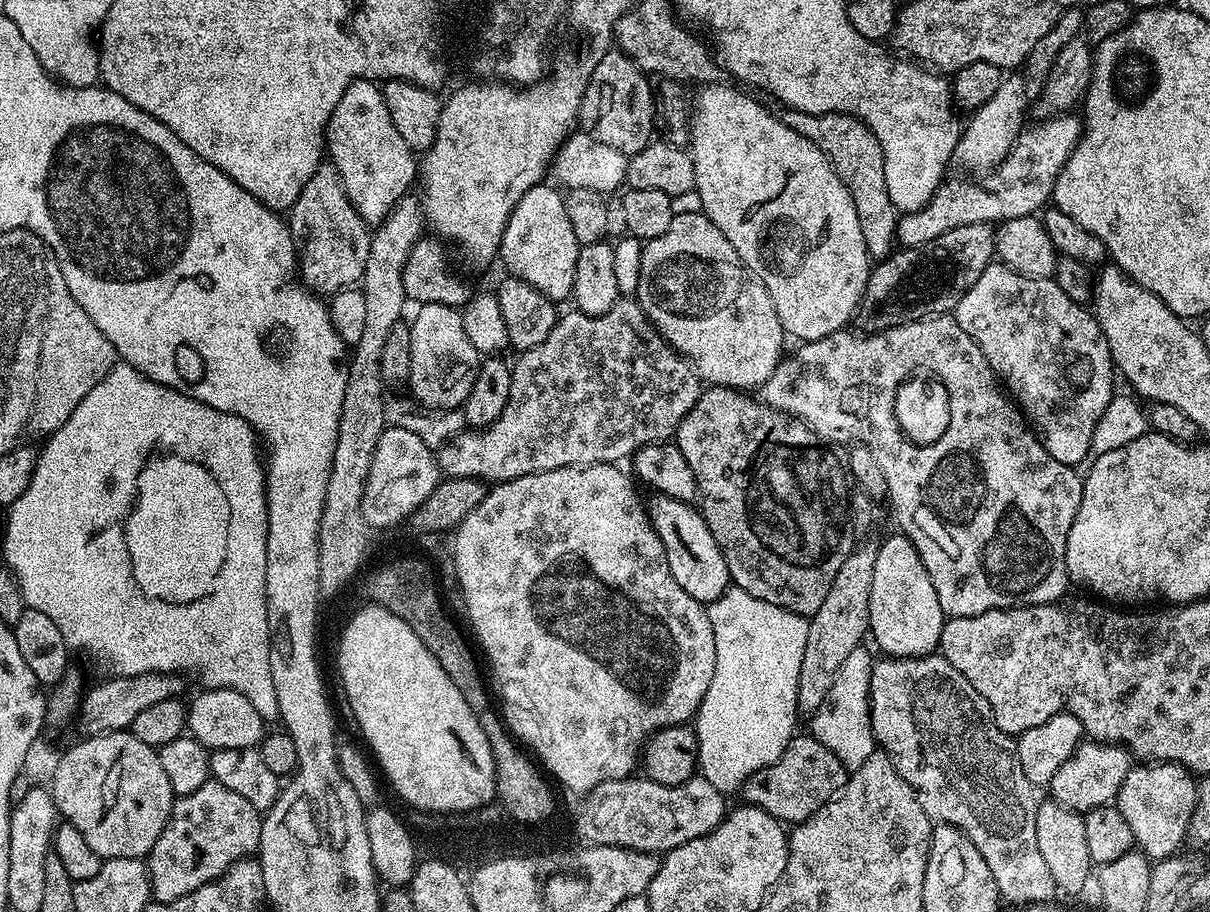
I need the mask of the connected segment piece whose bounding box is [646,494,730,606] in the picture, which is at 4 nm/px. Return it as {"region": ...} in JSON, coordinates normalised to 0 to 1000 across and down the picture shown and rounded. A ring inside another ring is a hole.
{"region":[[[542,542],[540,545],[540,548],[536,547],[534,553],[536,570],[550,603],[550,616],[554,621],[554,629],[557,629],[557,638],[560,638],[560,643],[564,643],[564,647],[567,647],[567,651],[570,651],[570,656],[574,656],[578,662],[583,664],[588,662],[594,654],[598,652],[598,648],[603,644],[603,637],[600,612],[593,594],[590,594],[590,586],[587,586],[587,577],[583,577],[581,560],[568,548],[558,548],[548,542]]]}

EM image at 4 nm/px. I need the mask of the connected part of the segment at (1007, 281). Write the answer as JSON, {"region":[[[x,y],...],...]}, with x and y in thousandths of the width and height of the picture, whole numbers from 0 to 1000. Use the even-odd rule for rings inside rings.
{"region":[[[819,287],[815,292],[811,304],[802,314],[800,320],[798,321],[788,339],[790,355],[795,357],[795,362],[798,362],[798,366],[802,366],[805,371],[805,375],[812,384],[812,388],[821,408],[823,409],[827,418],[831,419],[832,429],[836,431],[839,442],[842,444],[847,457],[855,466],[855,473],[861,479],[863,492],[871,502],[874,502],[874,507],[887,511],[893,511],[895,504],[898,505],[900,503],[899,495],[901,493],[902,477],[914,450],[914,445],[919,440],[922,428],[921,427],[922,406],[919,397],[919,389],[917,387],[917,379],[913,373],[912,364],[908,355],[906,354],[903,343],[896,341],[899,340],[894,340],[893,334],[888,332],[884,327],[881,327],[881,322],[878,322],[878,318],[873,313],[872,306],[855,307],[855,305],[848,305],[845,300],[841,300],[839,294],[832,294],[832,292],[826,287]]]}

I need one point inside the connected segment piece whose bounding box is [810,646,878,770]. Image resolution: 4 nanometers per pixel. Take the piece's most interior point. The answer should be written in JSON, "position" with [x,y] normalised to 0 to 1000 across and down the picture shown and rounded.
{"position":[697,794]}

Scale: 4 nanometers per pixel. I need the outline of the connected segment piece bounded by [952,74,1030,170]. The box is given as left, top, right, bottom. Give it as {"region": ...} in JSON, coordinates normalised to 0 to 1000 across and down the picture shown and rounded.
{"region":[[[833,81],[827,87],[825,99],[818,103],[818,107],[811,118],[806,120],[803,127],[796,137],[792,160],[787,170],[788,177],[797,184],[812,184],[819,186],[827,180],[840,158],[840,154],[848,140],[846,126],[851,123],[851,111],[848,105],[848,90],[845,82]]]}

